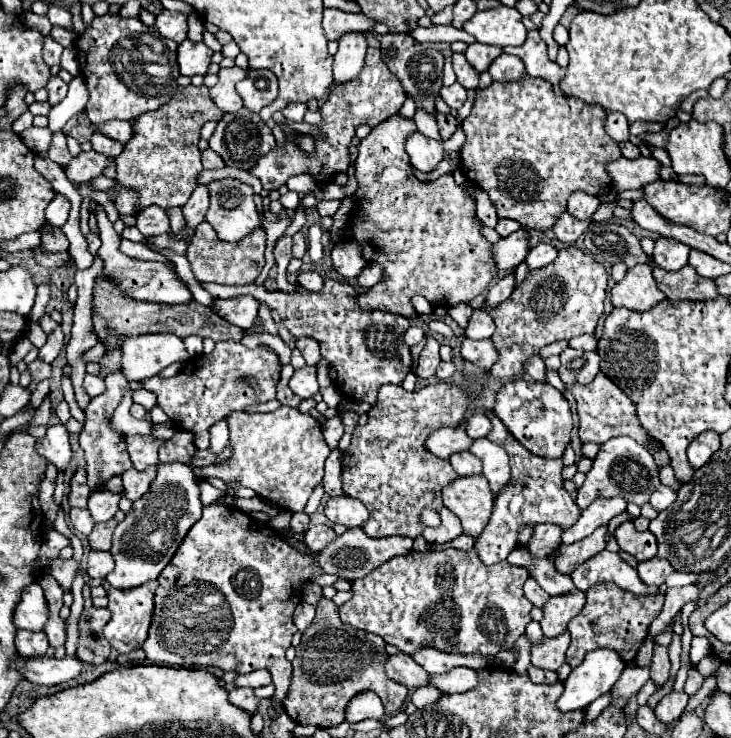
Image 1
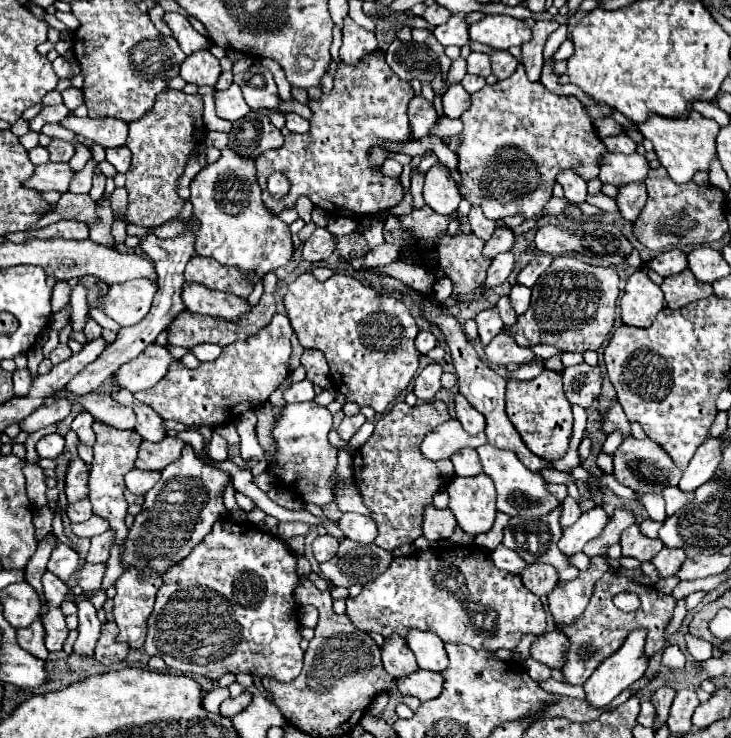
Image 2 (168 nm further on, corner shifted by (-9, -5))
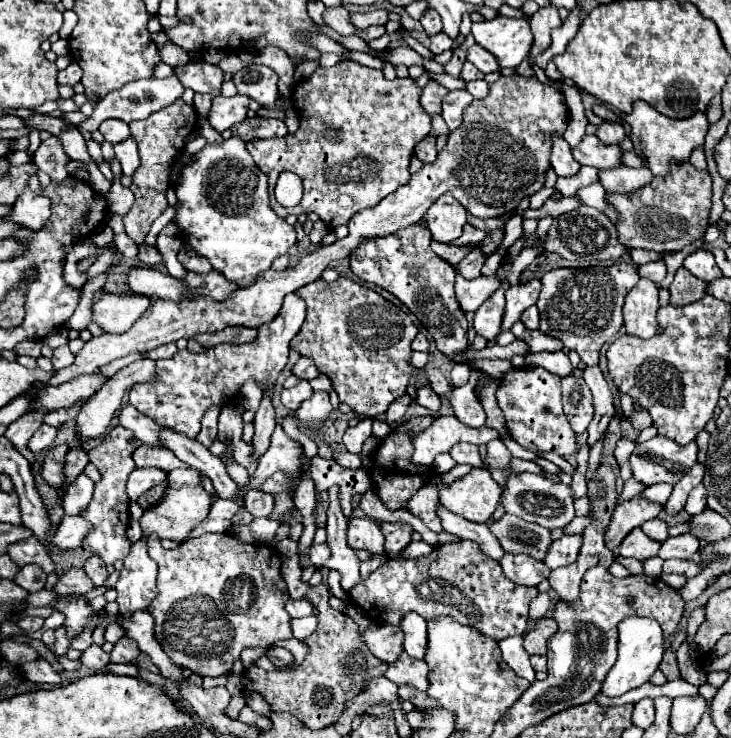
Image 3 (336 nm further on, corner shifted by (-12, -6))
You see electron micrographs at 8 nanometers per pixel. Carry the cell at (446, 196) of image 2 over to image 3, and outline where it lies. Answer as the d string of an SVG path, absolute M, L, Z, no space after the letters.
M442 195L432 203L426 213L426 223L432 233L432 239L440 243L450 243L462 235L462 225L466 223L466 211L452 199L452 195Z

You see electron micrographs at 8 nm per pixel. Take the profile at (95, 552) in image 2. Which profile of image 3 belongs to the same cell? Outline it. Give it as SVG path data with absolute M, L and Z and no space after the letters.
M96 555L88 557L86 559L86 565L84 565L84 571L88 573L88 577L96 583L96 587L100 587L106 577L108 577L108 571L106 571L106 563L102 559L96 559Z

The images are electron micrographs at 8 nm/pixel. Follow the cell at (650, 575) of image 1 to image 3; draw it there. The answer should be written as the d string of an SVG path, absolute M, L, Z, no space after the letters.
M678 535L678 537L668 537L662 547L658 557L660 559L692 559L700 549L700 543L694 535Z

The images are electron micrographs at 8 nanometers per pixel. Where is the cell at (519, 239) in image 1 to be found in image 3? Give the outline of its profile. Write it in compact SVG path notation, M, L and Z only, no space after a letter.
M456 272L454 287L462 311L468 313L468 311L476 311L500 287L500 279L498 275L490 275L490 277L480 275L472 281L466 281Z

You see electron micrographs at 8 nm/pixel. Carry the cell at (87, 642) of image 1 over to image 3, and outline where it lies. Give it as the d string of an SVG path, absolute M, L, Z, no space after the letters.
M126 635L114 645L112 653L110 653L110 661L112 663L132 663L138 657L140 649L136 643L132 643L132 639L128 639Z

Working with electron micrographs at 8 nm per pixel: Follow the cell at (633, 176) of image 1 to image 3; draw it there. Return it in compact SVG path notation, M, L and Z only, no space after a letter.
M584 135L578 147L572 149L572 155L580 165L590 165L598 171L622 165L622 149L618 145L600 143L596 135Z

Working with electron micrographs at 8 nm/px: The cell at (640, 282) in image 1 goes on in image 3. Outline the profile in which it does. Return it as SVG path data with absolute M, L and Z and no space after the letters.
M640 279L626 295L624 303L626 333L642 339L654 337L658 329L656 311L658 311L658 287L648 279Z

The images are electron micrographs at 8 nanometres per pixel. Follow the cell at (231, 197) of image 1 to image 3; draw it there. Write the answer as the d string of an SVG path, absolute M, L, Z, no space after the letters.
M230 137L220 145L206 145L202 151L198 151L196 161L182 171L176 195L182 207L178 209L174 221L180 227L180 237L184 239L184 243L206 257L216 271L220 271L240 287L250 287L260 273L270 269L276 257L286 255L288 249L296 243L294 227L270 209L268 177L258 169L246 149L246 143L238 137Z

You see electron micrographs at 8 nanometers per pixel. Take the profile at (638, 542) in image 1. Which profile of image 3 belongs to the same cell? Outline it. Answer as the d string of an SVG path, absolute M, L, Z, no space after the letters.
M632 529L620 545L620 555L634 557L638 561L646 561L650 557L656 557L658 549L660 549L658 541L650 539L642 529Z

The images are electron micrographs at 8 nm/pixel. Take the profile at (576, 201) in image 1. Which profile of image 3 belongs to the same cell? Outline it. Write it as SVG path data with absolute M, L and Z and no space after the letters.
M556 137L552 141L552 169L556 171L558 177L572 177L578 173L580 169L580 163L576 163L576 159L572 159L572 151L570 151L570 145Z

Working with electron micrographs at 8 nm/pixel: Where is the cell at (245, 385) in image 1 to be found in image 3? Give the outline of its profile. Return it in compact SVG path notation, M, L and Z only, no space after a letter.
M288 293L276 319L262 325L254 341L242 345L216 345L202 353L190 353L184 349L170 359L160 359L156 361L156 381L132 387L128 399L140 413L148 415L162 427L196 437L204 413L210 407L222 409L226 403L234 403L248 379L256 379L262 393L272 393L280 371L288 363L290 341L300 331L304 317L304 301L296 297L296 293Z

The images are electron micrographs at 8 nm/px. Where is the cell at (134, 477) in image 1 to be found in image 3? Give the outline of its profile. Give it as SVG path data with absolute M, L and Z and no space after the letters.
M134 469L132 475L128 477L128 495L132 501L136 501L142 493L148 489L164 483L166 471L160 469Z

